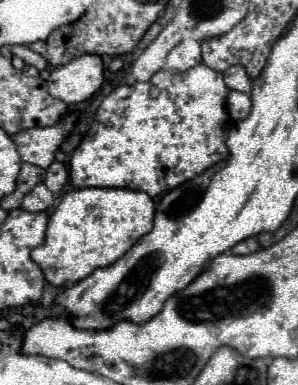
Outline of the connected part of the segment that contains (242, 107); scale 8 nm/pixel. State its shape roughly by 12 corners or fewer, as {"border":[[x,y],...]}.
{"border":[[241,91],[229,93],[229,117],[245,119],[251,111],[251,97]]}

